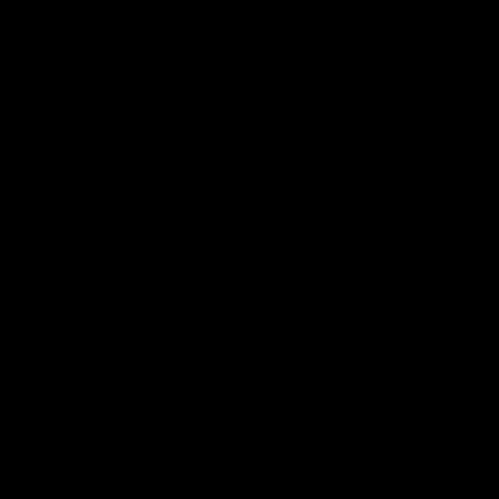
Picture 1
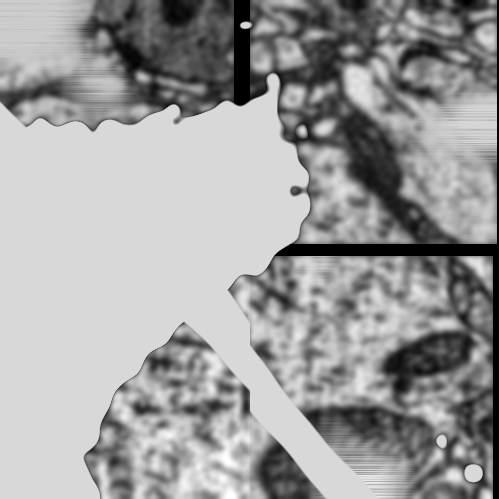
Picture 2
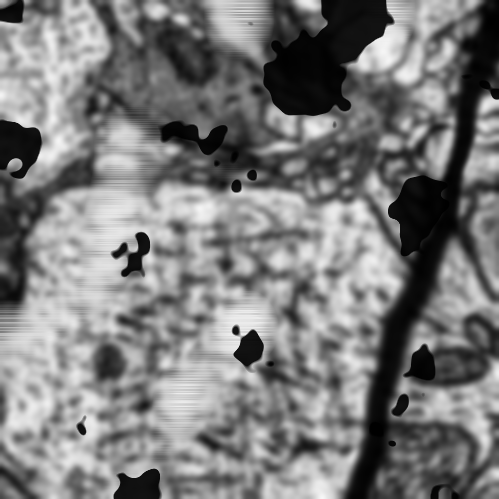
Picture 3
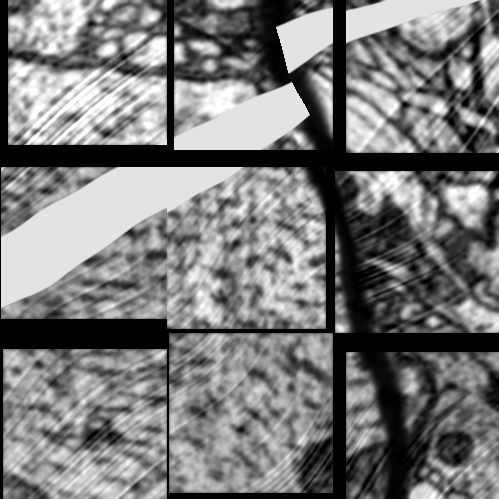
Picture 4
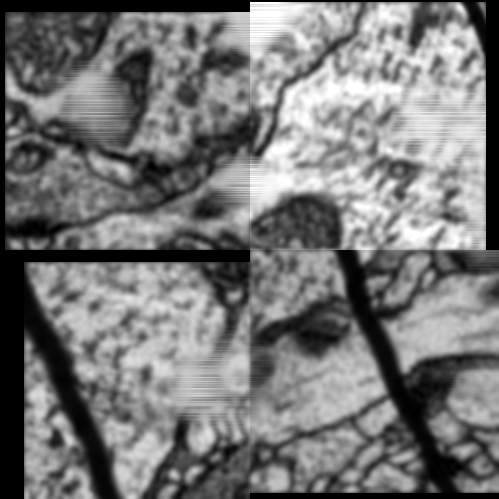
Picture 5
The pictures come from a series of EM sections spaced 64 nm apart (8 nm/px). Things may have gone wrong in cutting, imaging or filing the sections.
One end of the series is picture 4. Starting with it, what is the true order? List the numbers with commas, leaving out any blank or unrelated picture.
4, 5, 2, 3

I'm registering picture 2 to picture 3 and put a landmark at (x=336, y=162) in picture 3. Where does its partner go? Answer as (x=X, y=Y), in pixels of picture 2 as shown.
(x=309, y=98)

